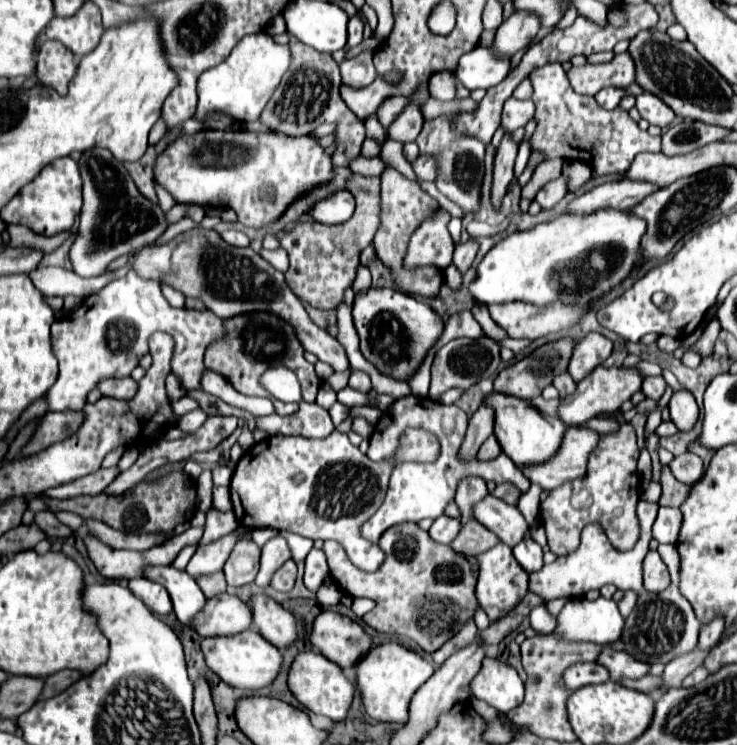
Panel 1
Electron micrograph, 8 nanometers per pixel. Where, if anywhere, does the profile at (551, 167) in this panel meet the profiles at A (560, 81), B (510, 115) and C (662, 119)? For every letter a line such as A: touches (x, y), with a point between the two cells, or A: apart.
A: touches (556, 157)
B: apart
C: apart

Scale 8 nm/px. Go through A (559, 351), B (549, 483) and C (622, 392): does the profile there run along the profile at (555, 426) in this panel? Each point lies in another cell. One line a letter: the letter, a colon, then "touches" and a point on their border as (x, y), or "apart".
A: touches (511, 395)
B: touches (553, 456)
C: touches (562, 421)

